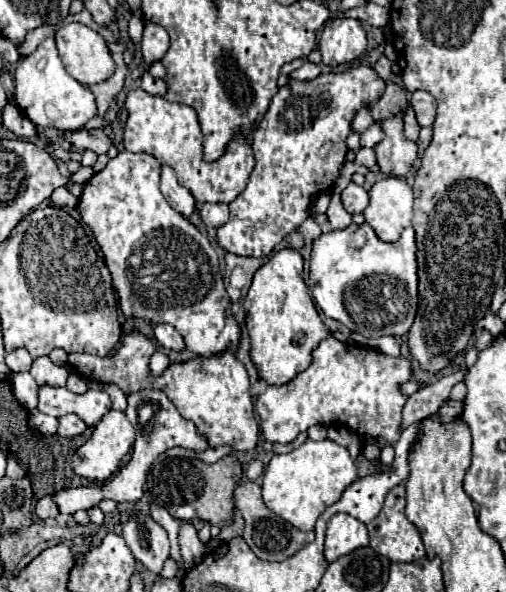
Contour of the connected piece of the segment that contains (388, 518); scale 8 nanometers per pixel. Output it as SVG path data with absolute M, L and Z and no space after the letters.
M398 484L394 490L388 492L382 512L376 516L376 520L366 524L368 532L370 532L370 548L374 548L378 554L390 558L392 562L412 562L416 558L426 556L418 528L404 516L404 506L406 506L404 498L406 498L404 484Z

